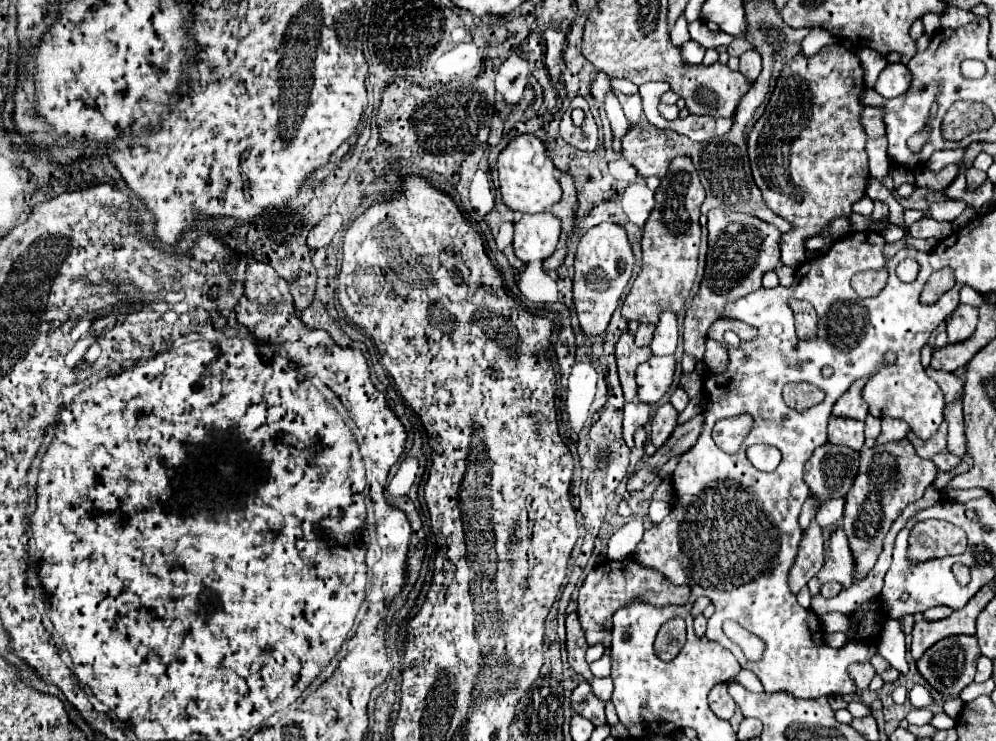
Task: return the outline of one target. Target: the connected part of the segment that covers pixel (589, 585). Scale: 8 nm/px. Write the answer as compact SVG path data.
M626 558L622 562L606 562L602 566L596 566L584 580L580 594L578 594L578 616L582 622L582 628L586 630L588 644L602 642L604 647L610 649L612 614L620 608L630 604L632 600L642 598L644 602L652 602L654 606L677 605L682 606L690 598L688 586L672 586L664 576L660 576L652 568L644 568L634 558Z

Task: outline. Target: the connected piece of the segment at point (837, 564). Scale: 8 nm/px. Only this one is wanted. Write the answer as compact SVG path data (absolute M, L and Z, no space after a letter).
M834 526L834 530L830 532L830 540L826 544L824 566L817 577L821 586L827 582L836 581L844 584L844 588L848 588L852 586L852 572L854 572L854 560L848 548L846 534L840 526Z

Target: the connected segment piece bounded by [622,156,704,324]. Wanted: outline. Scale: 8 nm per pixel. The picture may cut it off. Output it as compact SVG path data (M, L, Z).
M678 156L670 162L668 174L662 178L656 194L650 218L644 224L642 238L642 270L636 276L632 290L622 304L624 320L656 324L660 312L678 312L690 294L698 266L700 244L700 206L704 202L704 190L698 172L690 158Z

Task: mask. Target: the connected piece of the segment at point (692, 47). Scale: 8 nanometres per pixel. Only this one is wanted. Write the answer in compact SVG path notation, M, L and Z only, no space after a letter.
M690 40L682 46L682 56L684 56L684 62L686 64L702 64L702 58L704 58L704 48L698 46L698 42Z

